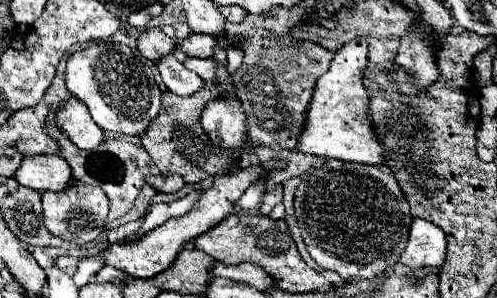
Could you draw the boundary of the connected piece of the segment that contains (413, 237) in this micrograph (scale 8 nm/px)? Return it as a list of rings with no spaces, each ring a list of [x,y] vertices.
[[[414,218],[410,226],[408,246],[402,252],[402,264],[408,268],[436,266],[440,268],[446,260],[446,236],[428,220]]]

